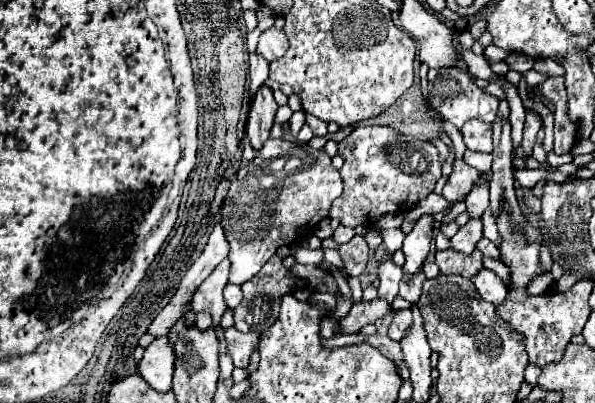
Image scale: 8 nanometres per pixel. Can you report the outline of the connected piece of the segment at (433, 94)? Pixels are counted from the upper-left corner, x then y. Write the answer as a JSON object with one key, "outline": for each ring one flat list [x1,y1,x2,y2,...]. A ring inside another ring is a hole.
{"outline":[[429,70,429,98,431,104,439,110,441,118,453,122,457,128,461,128,467,120,477,118,483,122,493,122,495,114,497,114,497,106,499,100,483,90,479,90,479,86,475,84,473,76,465,70]]}

